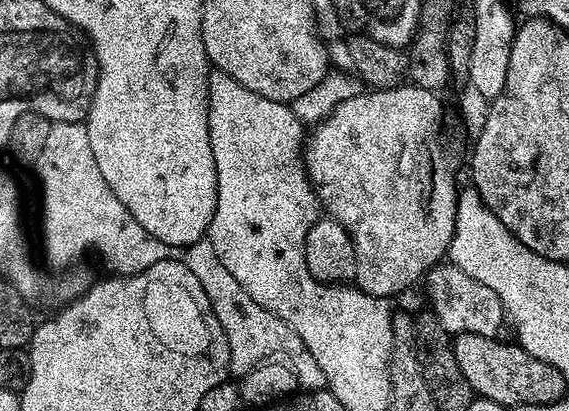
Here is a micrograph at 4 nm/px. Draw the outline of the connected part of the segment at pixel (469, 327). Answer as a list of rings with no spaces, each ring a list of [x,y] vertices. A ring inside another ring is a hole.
[[[440,261],[430,267],[425,276],[427,283],[427,299],[429,310],[441,321],[447,334],[454,337],[461,333],[475,333],[494,339],[498,331],[505,327],[505,316],[497,293],[489,289],[489,285],[481,285],[481,281],[473,281],[469,273],[456,267],[450,261]]]

